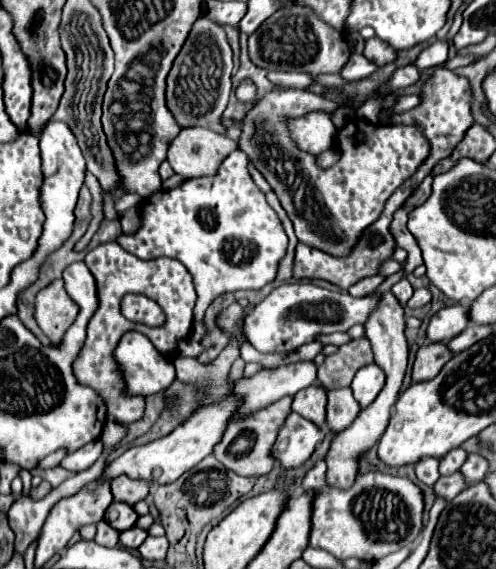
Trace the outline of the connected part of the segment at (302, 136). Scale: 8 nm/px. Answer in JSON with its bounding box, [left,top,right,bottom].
[290,113,336,155]

